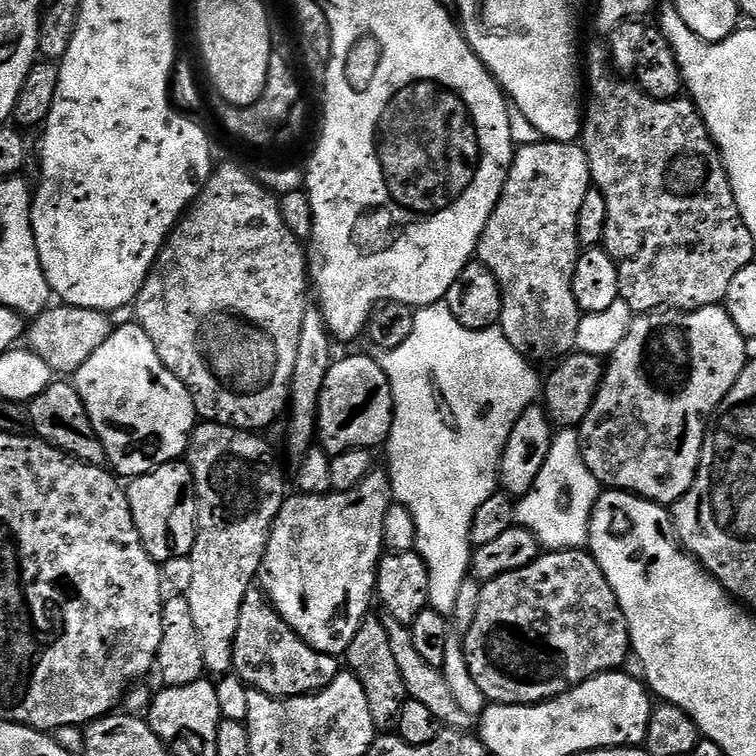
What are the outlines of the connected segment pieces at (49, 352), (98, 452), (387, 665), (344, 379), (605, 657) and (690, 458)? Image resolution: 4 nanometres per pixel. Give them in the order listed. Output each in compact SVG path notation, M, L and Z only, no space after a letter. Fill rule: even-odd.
M49 306L27 325L26 347L38 354L38 358L42 358L42 362L46 362L53 373L74 374L82 366L82 362L86 362L86 358L90 358L90 354L94 354L94 350L98 350L98 346L102 346L106 338L110 338L114 324L108 320L111 320L109 313L98 310Z
M54 382L38 398L34 398L27 405L30 428L39 439L53 444L67 456L93 464L99 468L108 464L108 455L102 442L96 437L94 426L90 422L90 414L86 414L86 406L82 406L82 398L78 394L75 383L60 384Z
M379 615L365 616L362 626L358 626L358 634L354 634L354 642L350 642L346 653L346 668L358 678L358 682L362 682L362 690L366 690L366 702L370 705L370 718L374 718L377 730L395 729L396 719L400 717L404 701L408 699L408 691L394 662L390 638L386 638L386 626Z
M344 356L333 359L322 386L317 410L316 431L319 447L329 456L346 450L376 450L388 439L392 429L392 381L386 378L383 363L368 356Z
M548 550L534 562L530 562L530 566L522 566L522 570L510 570L510 574L483 581L482 599L478 601L478 614L474 617L474 626L463 637L462 643L470 674L474 674L474 682L478 682L478 690L482 690L485 701L494 704L543 704L545 700L561 696L563 692L578 687L582 682L593 680L604 672L623 669L632 652L626 614L622 614L622 606L618 606L618 598L610 582L606 582L606 574L602 574L598 562L588 550Z
M720 304L691 310L657 310L633 315L630 330L626 330L626 338L622 338L618 350L614 350L611 356L607 357L604 377L600 383L598 394L590 406L590 414L586 414L586 418L578 426L582 458L586 462L590 474L594 474L594 478L605 489L631 492L632 495L640 496L643 500L652 500L655 504L671 506L677 500L681 500L686 494L686 490L690 490L696 477L704 437L710 427L710 421L748 364L750 359L748 347L750 347L749 341L738 330L738 326L734 326L734 318L730 318L727 307Z

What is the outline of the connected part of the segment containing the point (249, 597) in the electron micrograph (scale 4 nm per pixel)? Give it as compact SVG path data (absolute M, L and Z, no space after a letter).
M254 586L242 598L242 611L238 613L238 634L234 638L234 654L232 666L235 675L247 685L249 689L265 692L267 696L310 696L313 692L320 692L342 671L339 659L325 652L311 648L287 622L276 615L276 608L263 590Z

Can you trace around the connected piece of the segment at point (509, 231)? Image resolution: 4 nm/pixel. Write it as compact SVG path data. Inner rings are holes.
M541 142L517 147L498 206L494 214L490 214L486 230L480 235L476 256L500 284L502 314L498 327L510 346L530 362L556 362L576 347L582 315L578 302L574 302L572 289L574 266L582 251L578 238L578 210L582 210L582 201L591 187L590 162L579 143Z

